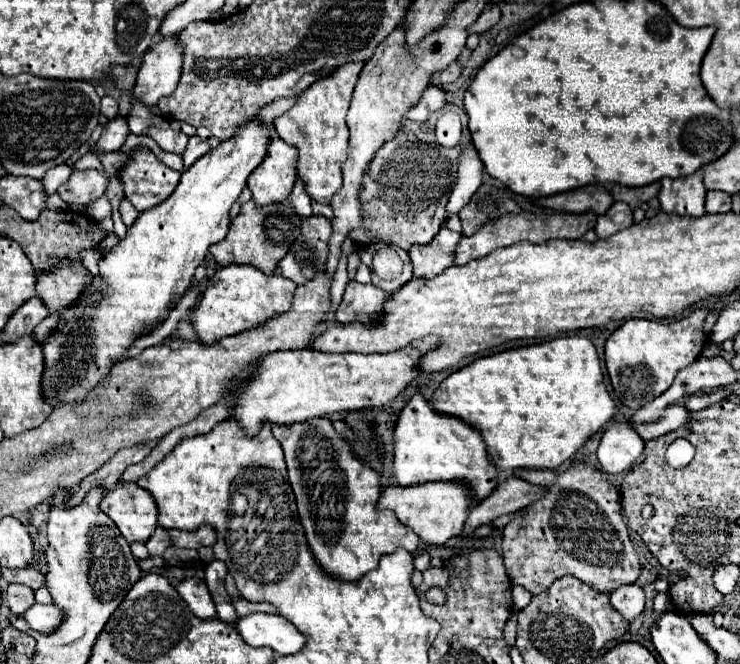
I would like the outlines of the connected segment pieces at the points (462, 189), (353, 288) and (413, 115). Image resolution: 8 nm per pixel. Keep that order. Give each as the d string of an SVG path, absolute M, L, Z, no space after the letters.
M470 143L462 149L462 155L460 155L458 179L456 179L456 185L454 185L452 195L448 199L446 217L458 213L470 201L470 197L480 187L480 183L482 183L482 161Z
M350 281L344 293L344 299L336 311L336 321L346 323L378 323L384 313L384 303L390 299L390 293L374 287L374 285L362 285L356 281Z
M428 85L420 97L420 101L406 113L412 121L426 121L434 111L440 111L446 105L446 95L436 85Z

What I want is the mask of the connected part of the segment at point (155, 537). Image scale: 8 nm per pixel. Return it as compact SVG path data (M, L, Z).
M158 525L156 527L156 531L152 533L152 537L150 537L150 541L146 543L146 549L150 551L150 555L154 557L154 555L162 555L164 551L166 551L166 547L170 545L170 535Z

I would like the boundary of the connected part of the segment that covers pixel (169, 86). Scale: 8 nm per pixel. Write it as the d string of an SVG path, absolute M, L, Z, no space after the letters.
M158 37L144 53L136 77L134 97L144 105L156 105L160 97L174 93L182 73L184 49L174 37Z

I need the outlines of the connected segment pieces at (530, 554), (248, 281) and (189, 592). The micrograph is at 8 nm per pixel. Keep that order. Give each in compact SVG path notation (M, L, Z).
M578 463L562 473L554 473L548 469L518 469L514 471L518 479L528 481L530 485L538 485L546 489L546 495L538 501L530 503L528 507L520 509L518 515L504 527L504 565L508 571L508 577L514 585L522 585L532 595L538 595L546 591L558 577L572 575L588 585L592 585L596 591L610 593L620 585L634 583L640 577L640 559L632 547L626 521L622 517L622 505L620 505L620 491L616 485L612 485L606 475L596 469L594 465Z
M228 265L218 267L216 275L208 283L200 305L192 313L194 329L198 331L202 343L214 345L222 337L238 335L244 329L254 329L258 325L264 325L274 315L290 311L292 297L294 297L294 281L288 281L288 293L284 287L286 279L282 275L270 275L266 277L262 271L250 267L250 265Z
M190 577L186 581L180 581L176 585L176 591L186 601L186 605L190 607L190 611L196 617L202 617L202 619L214 619L216 617L214 601L212 601L210 591L202 579Z

